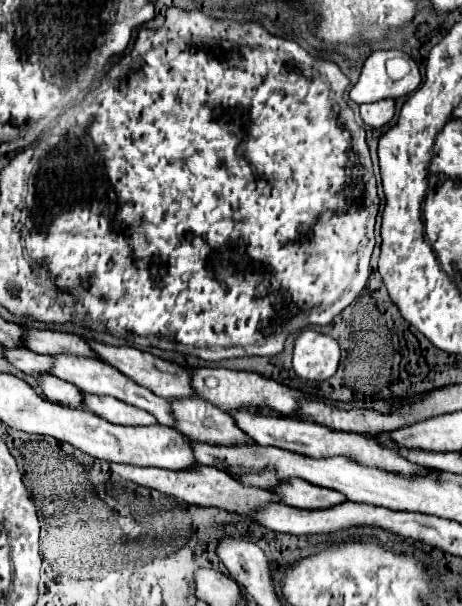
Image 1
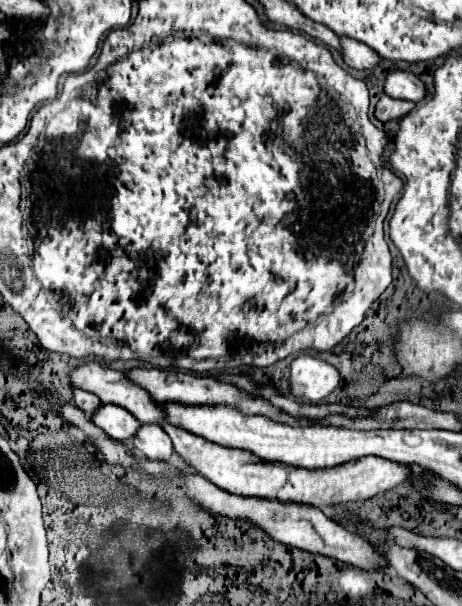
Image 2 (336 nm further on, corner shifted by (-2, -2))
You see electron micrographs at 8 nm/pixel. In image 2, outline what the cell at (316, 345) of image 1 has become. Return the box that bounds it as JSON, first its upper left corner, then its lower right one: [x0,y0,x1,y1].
[290,354,340,404]

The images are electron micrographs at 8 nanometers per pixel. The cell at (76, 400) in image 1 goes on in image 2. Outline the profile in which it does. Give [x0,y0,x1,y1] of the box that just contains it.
[92,404,142,442]

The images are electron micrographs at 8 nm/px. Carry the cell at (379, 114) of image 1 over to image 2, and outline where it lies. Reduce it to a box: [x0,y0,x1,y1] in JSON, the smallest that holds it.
[376,96,416,122]

